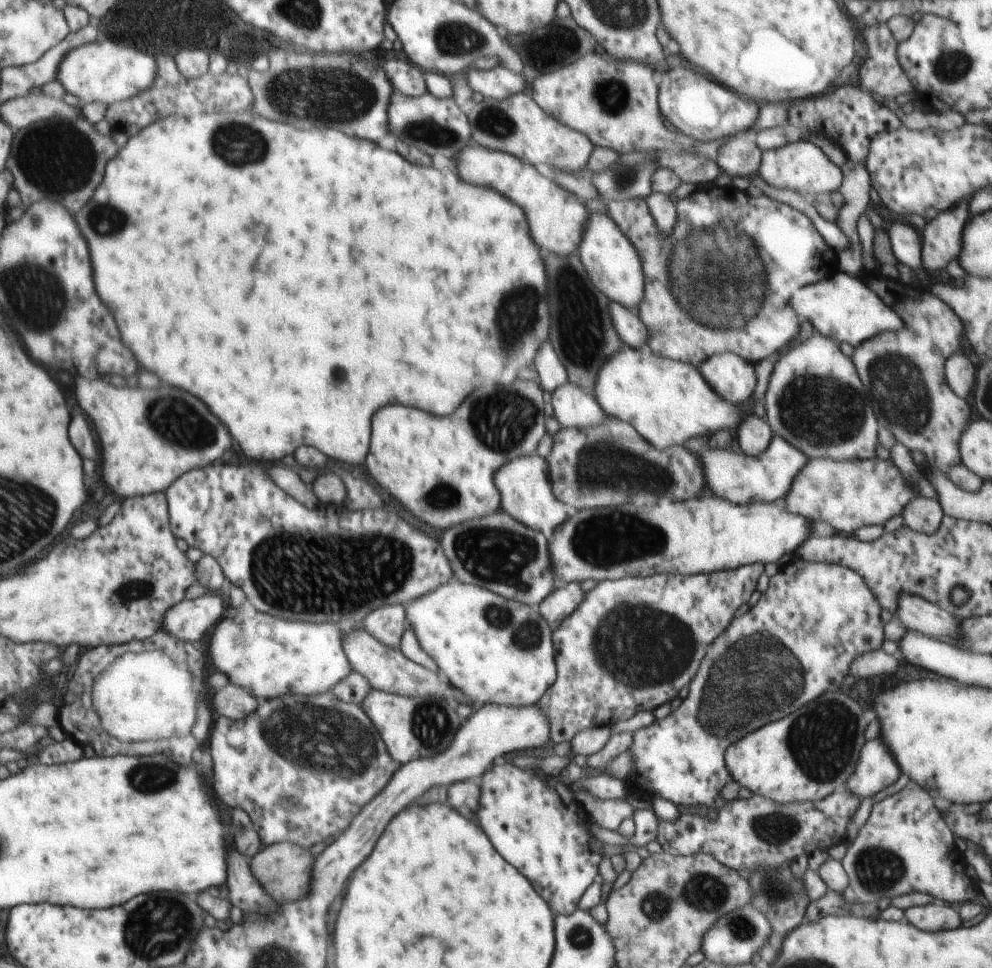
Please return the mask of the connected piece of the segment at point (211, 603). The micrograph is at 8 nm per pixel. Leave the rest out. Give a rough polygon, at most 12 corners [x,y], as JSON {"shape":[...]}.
{"shape":[[221,596],[175,605],[161,630],[198,642],[224,616]]}

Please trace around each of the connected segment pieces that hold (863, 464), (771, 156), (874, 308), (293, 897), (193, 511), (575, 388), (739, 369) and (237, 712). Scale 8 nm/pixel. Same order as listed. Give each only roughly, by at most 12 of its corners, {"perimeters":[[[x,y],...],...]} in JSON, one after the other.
{"perimeters":[[[810,459],[786,510],[837,533],[917,497],[893,460]],[[810,141],[764,151],[760,178],[801,196],[834,193],[841,167]],[[834,274],[788,302],[814,332],[854,347],[902,318],[860,276]],[[275,843],[254,855],[252,874],[274,900],[308,896],[310,850]],[[258,464],[178,478],[174,534],[258,612],[399,650],[454,577],[386,510],[308,510]],[[566,382],[552,393],[562,429],[596,427],[606,418],[596,400]],[[732,352],[699,366],[712,390],[745,402],[756,388],[755,364]],[[236,684],[211,694],[212,712],[242,720],[258,698]]]}

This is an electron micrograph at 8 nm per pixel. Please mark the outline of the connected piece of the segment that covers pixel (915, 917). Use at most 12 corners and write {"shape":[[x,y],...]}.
{"shape":[[941,901],[905,911],[926,932],[958,928],[958,912]]}

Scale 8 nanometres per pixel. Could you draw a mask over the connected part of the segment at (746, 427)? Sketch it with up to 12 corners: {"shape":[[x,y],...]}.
{"shape":[[752,414],[736,436],[742,452],[762,454],[772,438],[768,424]]}

